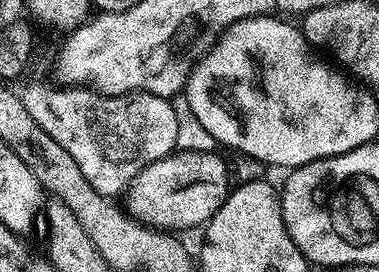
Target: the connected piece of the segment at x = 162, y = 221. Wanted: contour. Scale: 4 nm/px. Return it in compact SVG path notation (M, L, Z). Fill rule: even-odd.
M178 150L157 159L141 171L127 190L128 214L149 227L173 230L206 226L229 192L227 169L215 157L214 152Z

